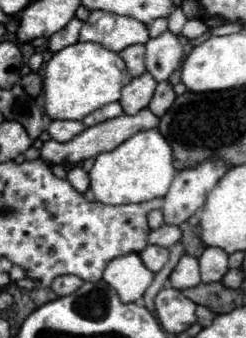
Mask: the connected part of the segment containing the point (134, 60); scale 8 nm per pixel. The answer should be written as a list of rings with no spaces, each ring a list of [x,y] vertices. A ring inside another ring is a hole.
[[[135,44],[135,46],[125,48],[121,52],[121,58],[125,60],[127,70],[133,78],[137,78],[145,72],[145,46],[143,44]]]

